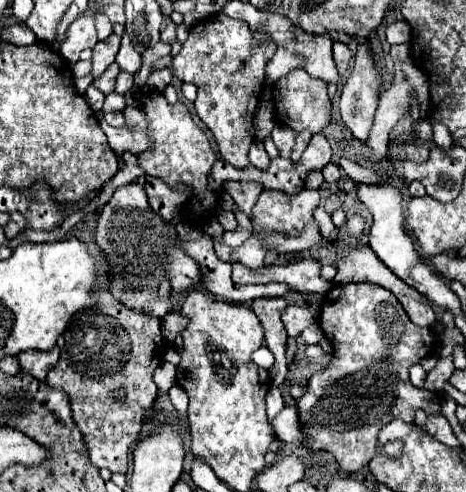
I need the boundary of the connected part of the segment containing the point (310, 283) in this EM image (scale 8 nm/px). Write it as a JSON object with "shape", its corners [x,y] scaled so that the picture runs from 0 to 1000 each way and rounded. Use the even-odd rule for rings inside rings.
{"shape":[[[648,528],[635,537],[618,537],[618,541],[562,541],[562,545],[532,545],[515,533],[498,537],[498,569],[506,577],[575,577],[575,573],[609,573],[618,577],[631,593],[657,598],[657,593],[678,593],[678,598],[700,598],[712,585],[712,573],[700,573],[687,565],[687,537],[678,528]]]}

